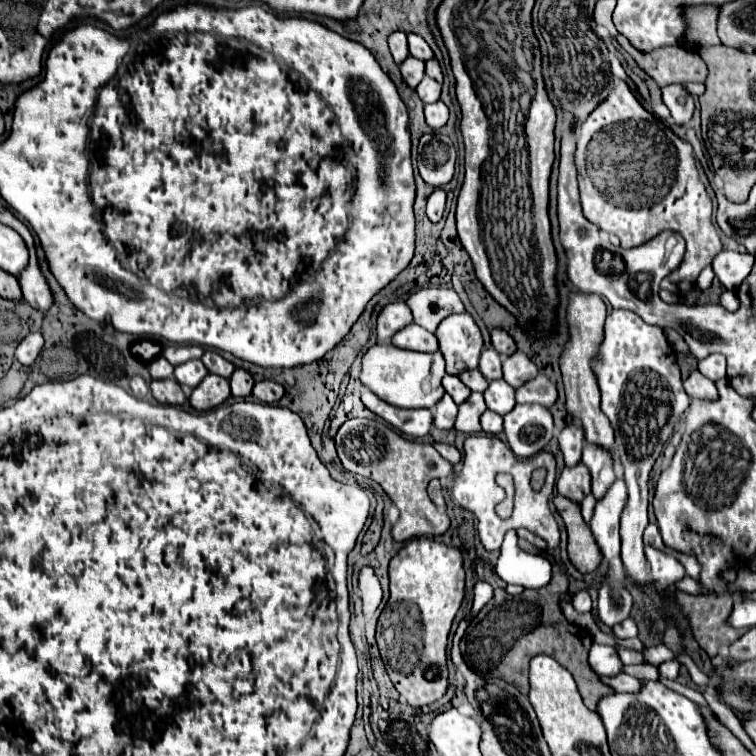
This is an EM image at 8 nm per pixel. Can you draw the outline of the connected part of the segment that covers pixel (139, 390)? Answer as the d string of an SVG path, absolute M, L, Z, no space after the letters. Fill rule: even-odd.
M134 377L132 381L130 381L130 389L132 389L132 393L138 397L138 399L144 399L146 395L148 395L148 385L146 385L146 381L142 379L142 377Z

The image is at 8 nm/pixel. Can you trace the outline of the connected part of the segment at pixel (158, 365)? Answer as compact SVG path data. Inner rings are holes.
M162 355L154 357L148 367L150 367L152 379L166 379L166 377L172 377L174 375L174 367Z

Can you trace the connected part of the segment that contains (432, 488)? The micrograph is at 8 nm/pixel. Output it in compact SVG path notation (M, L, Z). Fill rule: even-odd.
M432 479L432 481L429 482L428 494L438 509L446 509L446 502L442 493L441 483L438 481L438 479Z

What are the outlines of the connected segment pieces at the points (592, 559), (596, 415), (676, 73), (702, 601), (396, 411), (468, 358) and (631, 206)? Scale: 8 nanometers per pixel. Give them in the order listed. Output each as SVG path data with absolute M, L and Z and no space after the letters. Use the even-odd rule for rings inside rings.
M556 495L554 507L564 519L566 531L568 531L568 557L570 563L580 571L580 573L592 573L600 565L600 551L598 545L592 537L590 527L584 523L580 515L580 505L572 503L566 497Z
M584 293L570 295L570 305L568 305L570 343L566 345L564 355L560 359L560 369L564 377L568 413L582 423L588 443L594 443L596 447L602 447L612 453L614 451L614 431L606 415L600 411L600 391L598 391L598 381L594 379L594 369L592 369L592 359L598 359L598 347L602 345L604 319L606 319L606 305L602 303L600 297L584 295Z
M616 35L614 39L622 45L624 51L628 51L632 55L636 65L658 83L658 87L666 87L672 83L692 83L692 81L704 83L706 81L708 73L684 71L682 47L662 47L652 53L640 53L628 43L626 37Z
M676 591L674 599L688 615L700 647L708 651L710 657L714 657L722 645L730 645L746 633L746 629L732 629L726 625L726 617L732 609L730 597L694 597Z
M366 389L362 393L362 403L372 413L376 413L384 421L388 421L392 427L402 431L404 435L424 437L432 427L432 413L428 409L400 409L400 407L394 407L390 403L382 401L380 397L376 397L370 389Z
M470 313L450 315L436 329L440 351L446 359L446 373L458 375L466 369L476 369L480 351L482 351L482 335L478 325L474 323Z
M616 81L612 93L578 131L576 167L584 217L602 231L618 235L622 247L636 247L662 229L678 231L684 237L684 261L674 275L664 279L664 289L676 295L690 291L700 271L722 251L712 223L712 201L698 177L692 145L648 113L624 81Z

